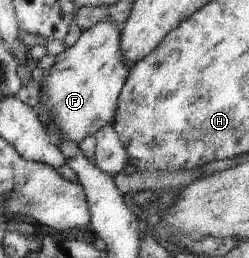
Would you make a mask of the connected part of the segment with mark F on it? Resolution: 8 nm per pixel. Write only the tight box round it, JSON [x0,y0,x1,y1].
[39,21,129,143]

